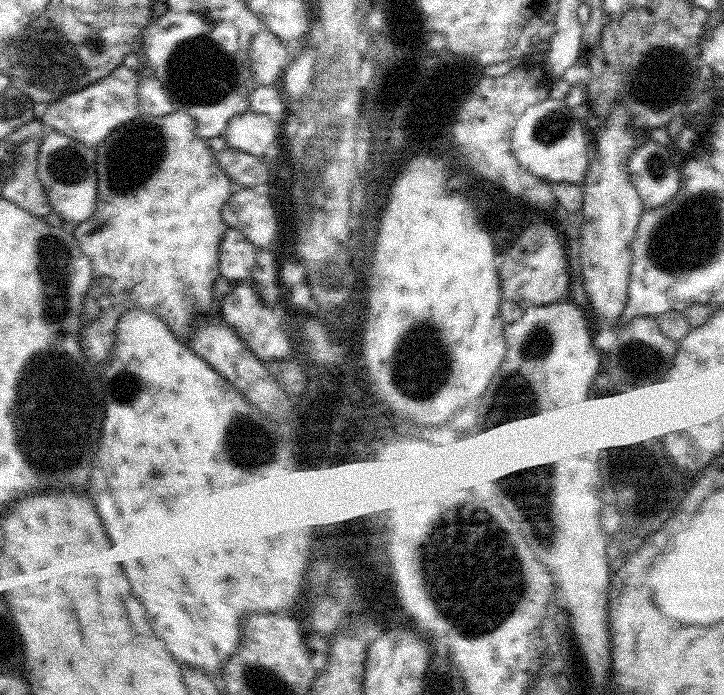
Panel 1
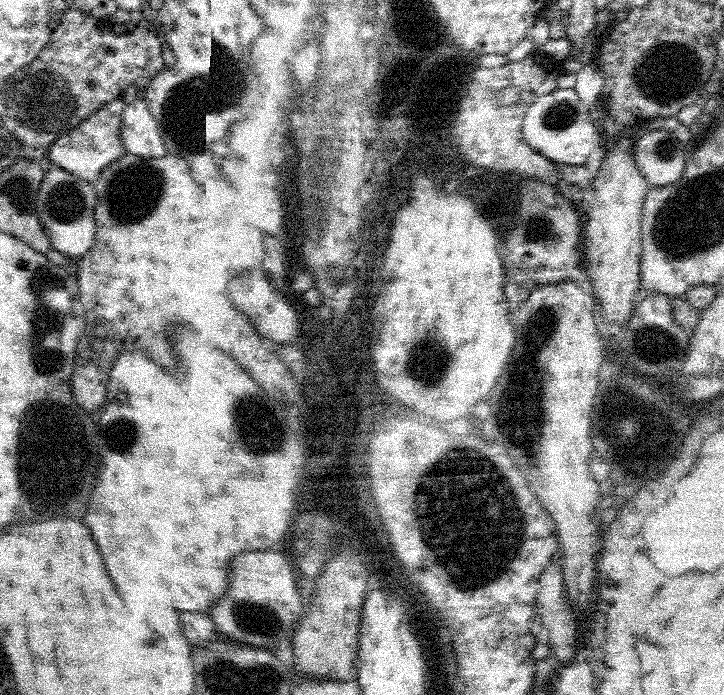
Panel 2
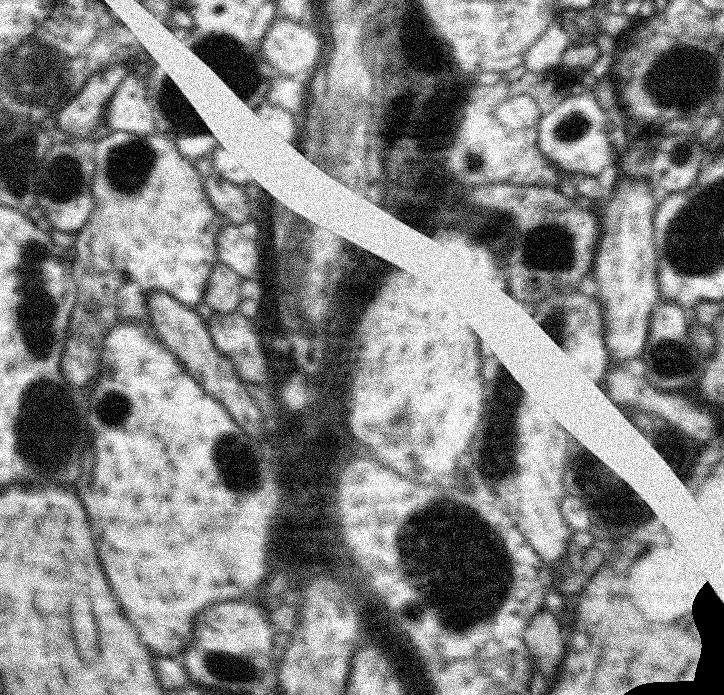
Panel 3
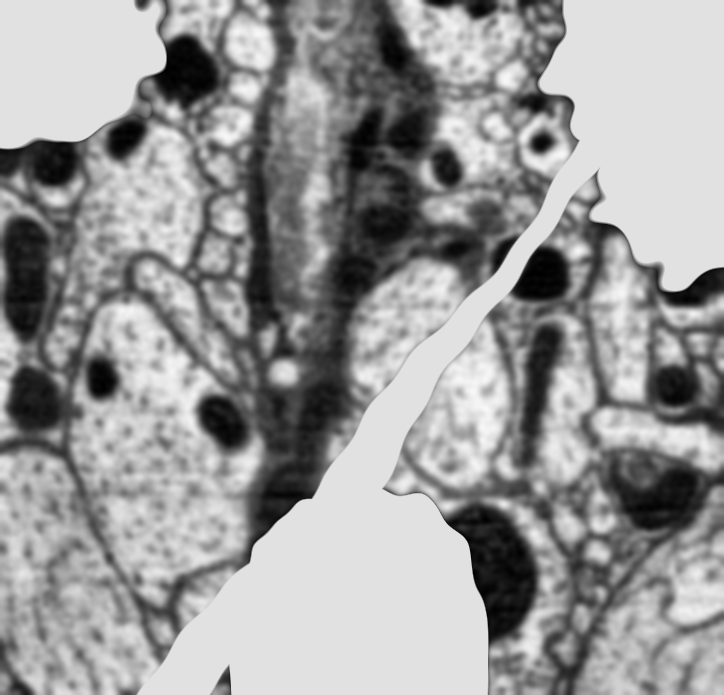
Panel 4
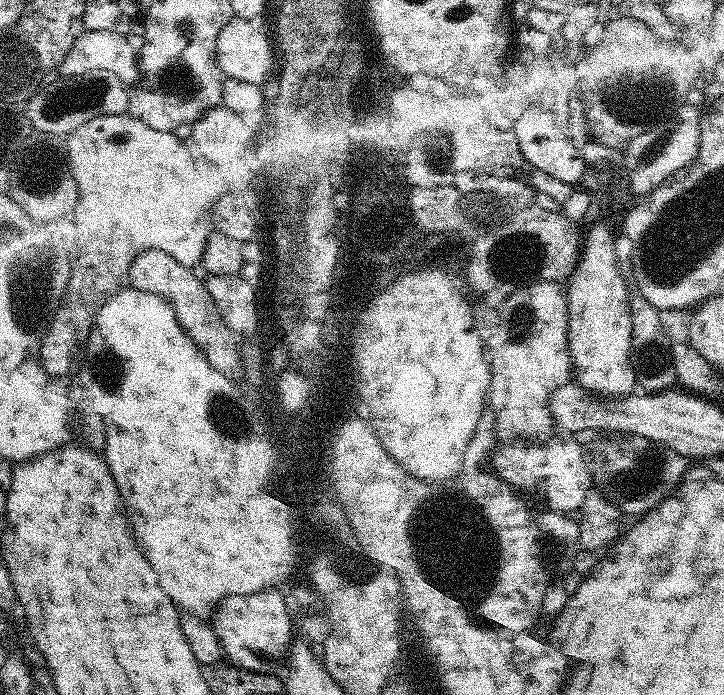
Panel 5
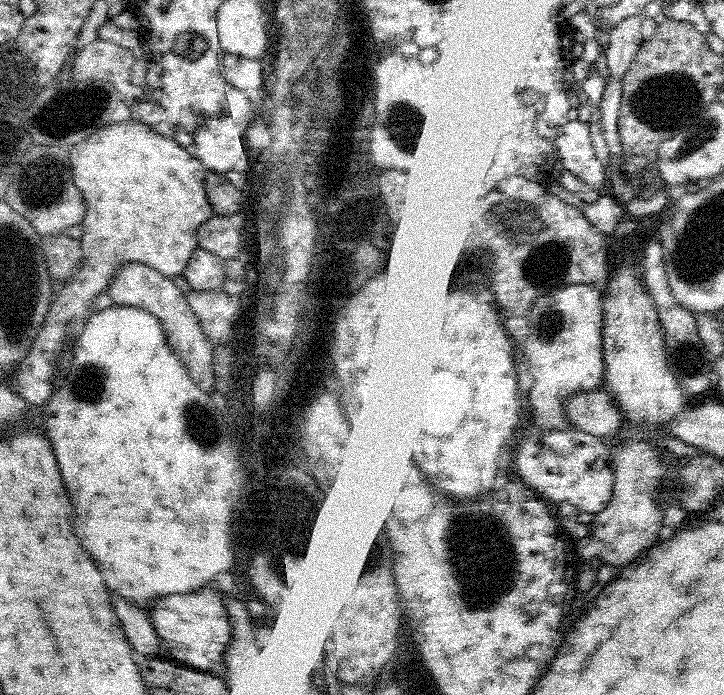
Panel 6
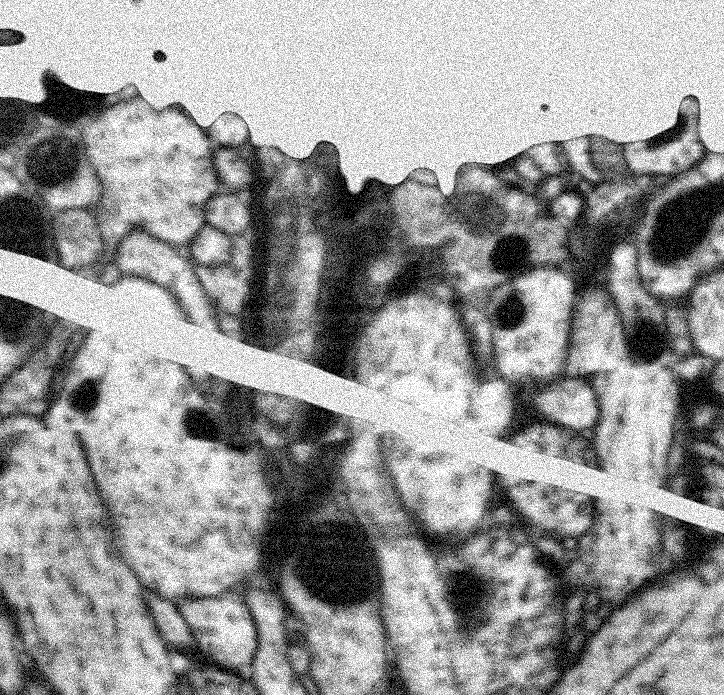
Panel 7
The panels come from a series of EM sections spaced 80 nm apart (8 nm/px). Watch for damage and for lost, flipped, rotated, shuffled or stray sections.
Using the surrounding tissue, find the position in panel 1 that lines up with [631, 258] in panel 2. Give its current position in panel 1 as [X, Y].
[623, 279]

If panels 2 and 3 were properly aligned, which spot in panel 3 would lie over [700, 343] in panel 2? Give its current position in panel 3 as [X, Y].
[711, 358]

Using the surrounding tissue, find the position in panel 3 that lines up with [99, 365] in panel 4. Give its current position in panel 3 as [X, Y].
[108, 387]

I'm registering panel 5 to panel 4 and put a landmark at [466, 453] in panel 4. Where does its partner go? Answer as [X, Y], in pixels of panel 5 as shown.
[442, 428]

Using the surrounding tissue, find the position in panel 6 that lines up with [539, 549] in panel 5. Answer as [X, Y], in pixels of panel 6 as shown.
[563, 551]

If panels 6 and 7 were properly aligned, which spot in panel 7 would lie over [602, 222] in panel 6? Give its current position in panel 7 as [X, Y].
[569, 213]

